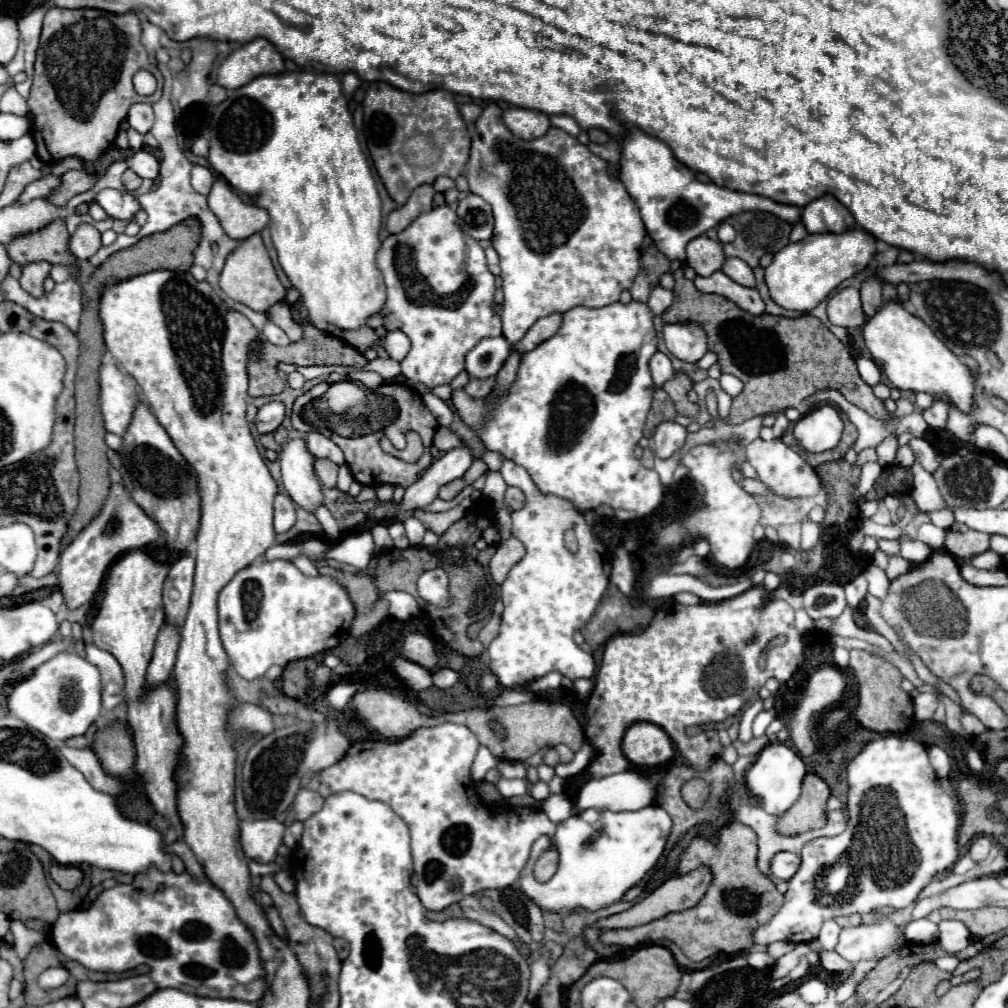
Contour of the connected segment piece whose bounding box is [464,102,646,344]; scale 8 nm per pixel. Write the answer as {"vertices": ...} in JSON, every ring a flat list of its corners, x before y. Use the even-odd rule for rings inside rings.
{"vertices":[[490,102,484,112,480,114,480,118,476,120,476,134,472,136,472,150,470,150,470,160,466,164,466,178,470,184,470,192,482,196,492,207,494,212,494,236,492,236,492,246,496,248,498,256,500,256,500,278,504,282,502,290,504,290,504,302,502,302,502,328,504,328,504,338,510,344,516,344,518,340,524,338,524,334,528,332,528,328,538,320,544,318,552,312,568,312,574,306,590,306,590,308,602,308,608,304,618,302,622,290,628,290,636,278,636,274,640,272,640,246,642,246,642,238,644,238,644,224,640,218,640,212,636,208,636,204,632,202,632,198,628,196,624,184,620,182,618,176,610,174,610,164,602,158,598,158,596,154,592,154,588,150,588,146,580,144,576,140,576,136,570,136,568,132,560,130,560,128,550,128,542,138,536,140,520,140,516,138,512,132,508,132,502,122,500,122,500,114,502,112,498,108,498,104]]}

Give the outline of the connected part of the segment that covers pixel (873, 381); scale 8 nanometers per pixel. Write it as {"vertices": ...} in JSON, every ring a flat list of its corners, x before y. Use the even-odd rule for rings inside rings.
{"vertices":[[860,356,858,358,858,370,860,370,860,376,864,378,864,382,868,386,876,386,880,382,880,370,878,370,878,366,870,358]]}

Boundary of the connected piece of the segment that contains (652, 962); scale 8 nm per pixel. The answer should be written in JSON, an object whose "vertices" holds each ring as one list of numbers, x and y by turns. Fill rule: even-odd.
{"vertices":[[656,944,650,946,640,946,636,948,628,958,622,960,600,960,596,964,590,966,592,972,596,972,596,976,608,976,608,978,618,978,618,982,624,984,624,988,632,994,636,1004,644,1004,644,990,652,990,654,994,664,994,664,998,670,998,676,994,680,978,682,978,682,970,678,968,674,956]]}

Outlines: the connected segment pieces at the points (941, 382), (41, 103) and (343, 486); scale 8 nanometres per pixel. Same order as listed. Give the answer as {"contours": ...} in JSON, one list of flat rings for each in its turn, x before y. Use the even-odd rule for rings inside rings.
{"contours":[[[886,300,882,308,866,320,862,326,862,336,872,360,882,368,882,372,898,390,928,392,934,398,944,398,964,412,972,408,974,376,968,366,964,366,958,356,950,352,920,318,904,310,900,302]],[[50,8,50,10,48,10,48,14,46,14,46,18,44,18,44,28,42,28,42,36,40,36,40,48,38,48,38,58,36,58,36,72,34,72,34,84,32,84,32,90,30,90,30,98,28,98,28,106,30,106,30,112,32,112,32,114,34,114,34,118,36,118,36,120,34,120,34,126,32,126,32,134,34,134,34,140,36,140,36,142,38,142,38,144,40,144,40,146,44,146,44,148,46,148,46,154,40,154,40,156,42,156,42,160,44,160,44,162,60,162,60,160,64,160,64,158,68,158,68,156,78,156,78,158,82,158,82,160,96,160,96,158,98,158,98,156,100,156,100,154,104,154,104,152,106,152,106,148,108,148,108,146,110,146,110,144,112,144,112,142,114,142,114,138,116,138,116,132,118,132,118,126,120,126,120,122,122,122,122,120,124,120,124,118,126,118,126,114,128,114,128,108,130,108,130,106,132,106,132,104,136,104,136,102,148,102,148,104,154,104,154,102,158,102,158,98,160,98,160,96,162,96,162,80,160,80,160,72,158,72,158,68,156,68,156,66,154,66,154,64,152,64,152,62,150,62,150,60,148,60,148,52,146,52,146,48,144,48,144,46,142,46,142,44,140,44,140,34,142,34,142,28,140,28,140,18,138,18,138,16,136,16,136,14,134,14,134,12,126,12,126,14,112,14,112,12,104,12,104,10,96,10,96,8,78,8,78,10,68,10,68,8],[142,68,146,68,146,70,156,70,156,72,158,72,158,74,156,74,156,78,158,78,158,82,160,82,160,88,158,88,158,92,156,92,156,94,152,94,152,96,140,96,140,94,136,94,136,90,134,90,134,86,132,86,132,76,134,76,134,74,136,74,136,70,142,70]],[[342,464,342,466,340,466,340,470,338,470,338,490,348,492,348,488,350,488,350,484,352,484,352,482,354,482,354,476,352,476,352,472,350,472,348,464]]]}

